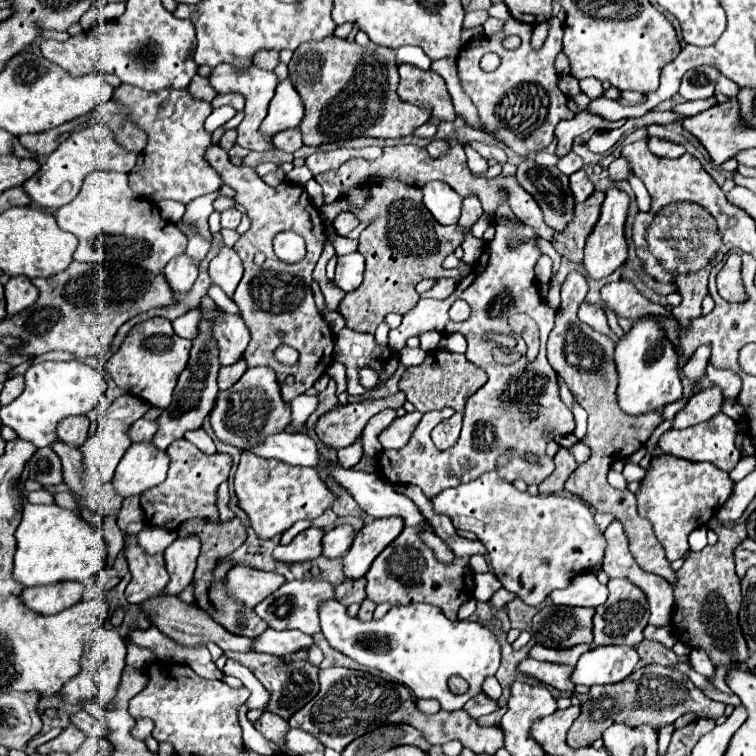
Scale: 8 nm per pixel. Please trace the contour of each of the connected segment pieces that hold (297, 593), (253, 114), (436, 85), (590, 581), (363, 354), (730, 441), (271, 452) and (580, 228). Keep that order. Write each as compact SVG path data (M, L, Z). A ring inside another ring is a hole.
M290 581L284 583L280 589L276 589L272 595L268 595L264 601L260 601L254 611L260 619L268 623L268 627L276 631L284 629L298 629L308 635L314 635L320 631L318 623L318 603L324 599L332 599L334 589L330 589L330 583L316 583L316 581Z
M224 65L222 67L214 67L212 69L212 75L208 77L210 79L210 85L218 91L218 93L240 93L244 95L246 99L246 107L244 107L244 119L242 123L238 125L238 139L236 143L240 147L246 147L246 149L254 149L254 151L270 151L274 149L274 145L260 135L258 127L260 123L264 121L266 117L266 111L268 111L268 103L270 99L274 97L274 89L278 85L278 79L272 71L264 71L264 69L258 69L258 67L250 67L250 71L234 71L230 65Z
M400 65L400 83L398 95L402 101L416 107L428 109L442 123L454 121L452 97L446 89L446 83L434 71L422 71L414 65ZM438 115L438 117L436 117Z
M576 575L566 589L556 589L550 593L554 605L578 605L578 607L598 607L606 603L608 589L594 575Z
M342 329L336 335L334 361L346 367L348 395L362 395L366 389L358 381L358 369L364 365L374 367L382 373L382 381L388 379L398 367L398 353L390 347L382 349L374 343L374 335L358 333L352 329Z
M720 413L716 415L714 419L706 421L706 423L698 423L698 425L692 425L688 429L670 429L666 431L658 445L664 453L668 455L674 455L674 457L682 457L682 459L690 459L690 461L708 461L708 463L714 463L718 465L720 469L724 471L732 471L734 465L738 463L738 459L742 457L740 451L736 449L734 445L734 437L738 435L738 423L734 419L730 419L728 415Z
M274 433L268 435L262 443L252 445L250 451L258 457L274 457L288 465L304 465L304 467L318 465L318 447L304 433L296 433L296 435Z
M594 191L586 201L574 205L574 217L566 225L562 233L554 231L552 245L554 249L572 263L582 263L582 249L586 243L586 235L594 229L594 223L600 215L600 205L604 201L602 191Z

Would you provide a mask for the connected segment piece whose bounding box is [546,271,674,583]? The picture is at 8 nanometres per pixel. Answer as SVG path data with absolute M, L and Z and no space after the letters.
M572 271L566 281L562 283L562 299L560 307L556 313L556 325L550 333L547 341L547 359L550 365L558 371L558 375L564 379L576 401L586 409L588 413L588 431L582 443L586 443L592 451L590 459L574 469L574 473L566 481L566 491L578 495L584 499L590 507L596 507L600 513L612 513L614 521L620 521L624 525L624 533L630 541L630 553L634 555L636 563L650 573L656 573L664 577L666 581L674 583L674 571L670 567L670 561L666 559L664 547L658 543L658 539L652 533L650 521L642 519L636 515L636 497L632 493L618 491L608 485L606 475L612 467L614 461L630 457L634 451L638 451L646 439L652 435L656 425L660 423L660 411L650 413L650 415L640 415L640 417L630 417L626 415L618 403L616 403L616 385L618 385L618 375L614 371L614 345L612 341L596 333L592 327L582 323L578 319L578 307L582 305L584 297L588 293L588 283L582 273Z

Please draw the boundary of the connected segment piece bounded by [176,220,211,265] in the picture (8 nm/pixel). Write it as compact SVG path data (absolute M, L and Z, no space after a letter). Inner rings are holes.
M182 220L176 222L177 227L188 237L188 249L186 249L186 255L190 259L196 261L196 265L206 257L208 249L210 249L211 243L204 243L202 237L196 233L190 225L182 223Z

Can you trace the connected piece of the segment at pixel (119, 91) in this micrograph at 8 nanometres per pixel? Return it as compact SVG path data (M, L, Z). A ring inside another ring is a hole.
M130 85L116 87L112 99L122 103L128 109L130 121L148 135L144 151L138 153L138 161L128 173L130 187L136 195L152 201L172 199L188 205L192 199L220 189L222 181L218 173L204 161L204 151L210 145L210 133L204 131L204 121L212 113L210 103L194 99L188 91L162 89L150 93Z

